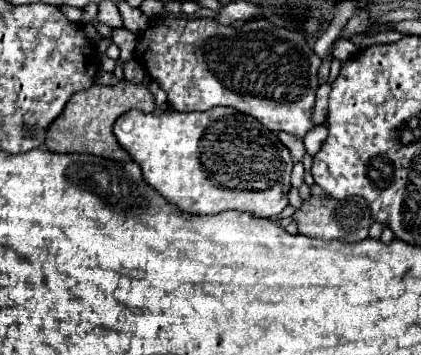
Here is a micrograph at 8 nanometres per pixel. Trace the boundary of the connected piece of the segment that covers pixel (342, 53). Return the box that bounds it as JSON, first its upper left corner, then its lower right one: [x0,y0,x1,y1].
[332,37,358,61]

